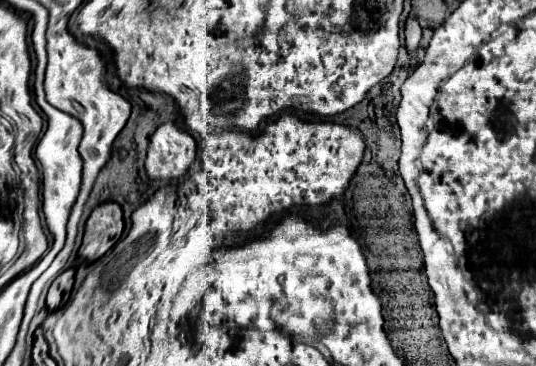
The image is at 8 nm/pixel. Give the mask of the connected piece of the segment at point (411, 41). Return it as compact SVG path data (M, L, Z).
M411 16L407 20L407 28L405 28L405 46L407 46L409 54L413 54L419 48L419 40L421 40L421 26Z

